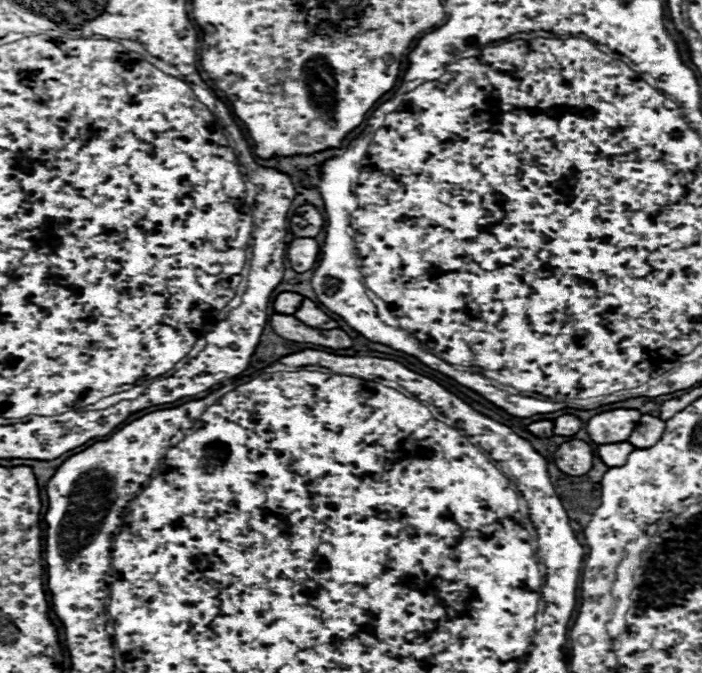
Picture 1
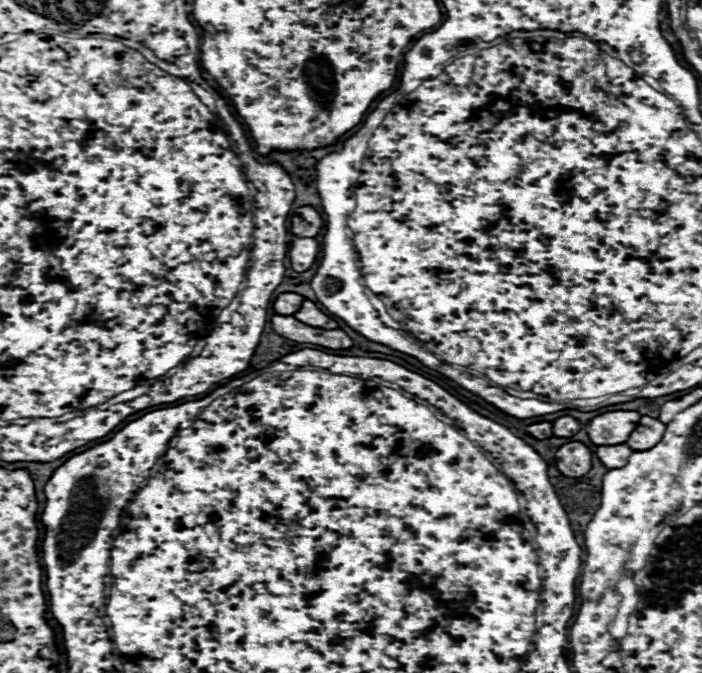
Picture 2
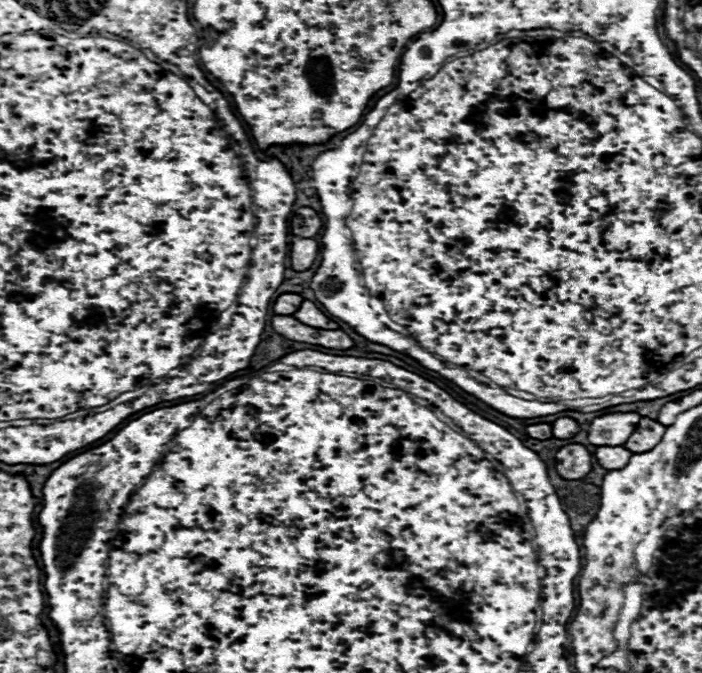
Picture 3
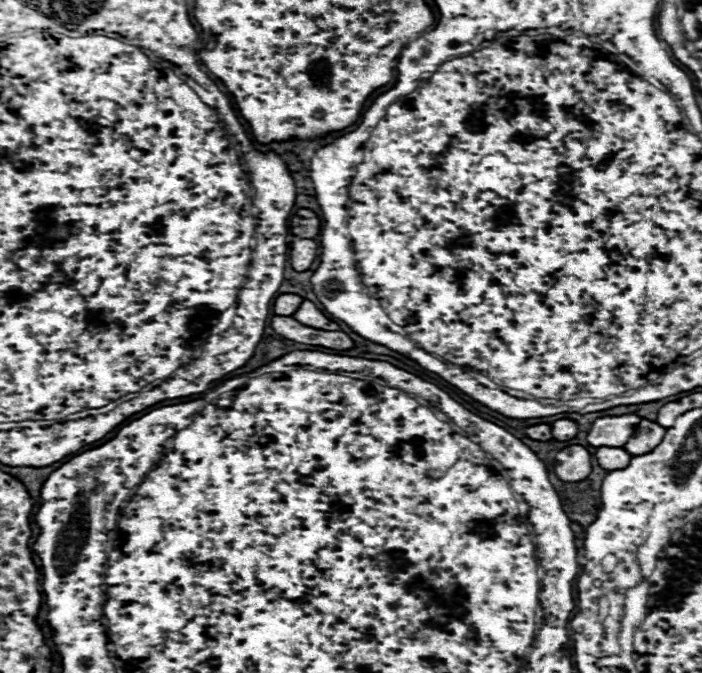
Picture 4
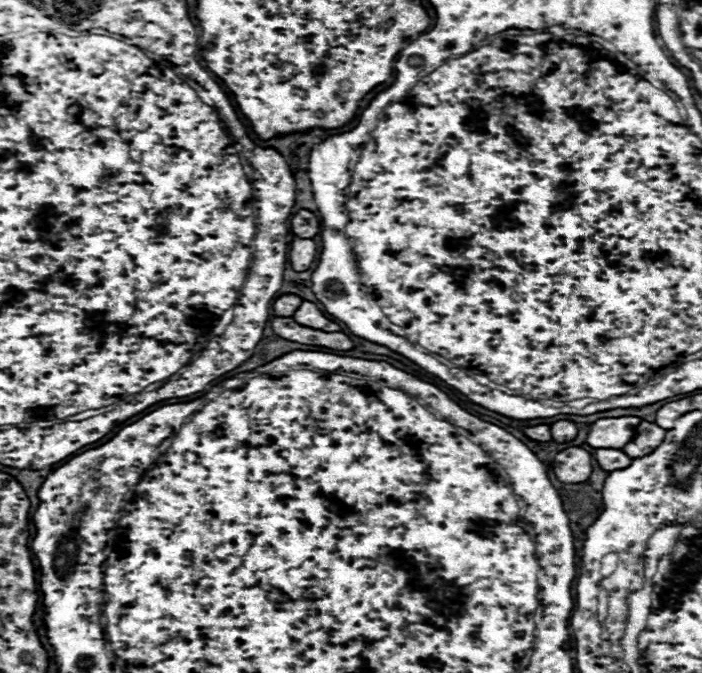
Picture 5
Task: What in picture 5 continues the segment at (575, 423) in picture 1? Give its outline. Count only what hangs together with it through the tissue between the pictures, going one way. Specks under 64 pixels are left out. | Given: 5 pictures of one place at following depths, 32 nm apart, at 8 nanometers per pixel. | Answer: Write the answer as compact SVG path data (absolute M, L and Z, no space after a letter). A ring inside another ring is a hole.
M558 420L558 422L554 422L550 428L552 428L552 440L556 440L556 442L574 440L576 434L578 434L576 424L570 422L570 420Z

